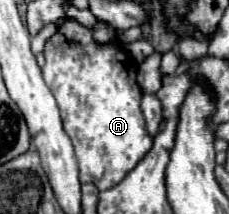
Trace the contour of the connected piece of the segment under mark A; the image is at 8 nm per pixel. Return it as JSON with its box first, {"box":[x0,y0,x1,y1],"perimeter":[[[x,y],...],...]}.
{"box":[43,19,153,191],"perimeter":[[[73,19],[61,25],[57,35],[53,35],[47,41],[45,59],[47,61],[43,65],[43,79],[57,99],[57,105],[61,109],[63,129],[73,141],[75,157],[79,161],[81,183],[93,183],[97,185],[99,191],[115,187],[153,147],[153,137],[147,133],[145,119],[139,107],[141,89],[135,81],[137,65],[117,43],[107,43],[107,45],[97,43],[93,39],[91,29],[85,29]]]}

